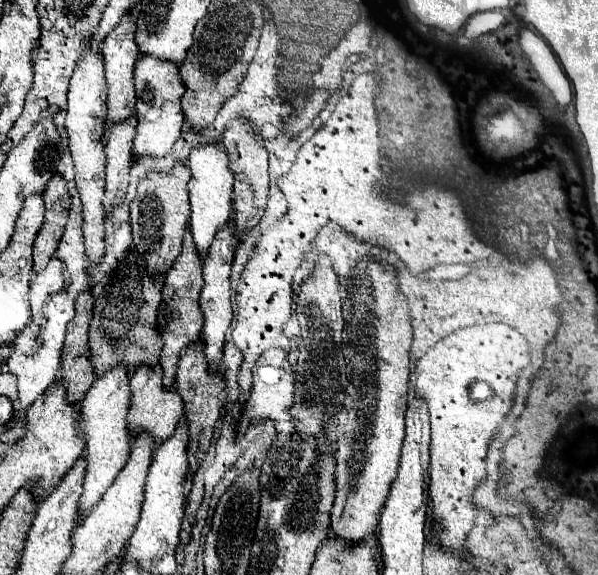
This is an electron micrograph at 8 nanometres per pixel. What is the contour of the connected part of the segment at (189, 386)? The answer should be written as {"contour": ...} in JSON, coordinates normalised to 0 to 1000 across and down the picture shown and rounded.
{"contour":[[[336,597],[316,603],[306,610],[303,624],[299,624],[299,638],[296,638],[296,659],[293,659],[293,680],[299,683],[299,690],[306,694],[306,729],[313,736],[316,746],[316,770],[313,770],[313,798],[316,798],[316,826],[309,833],[313,847],[319,843],[319,830],[329,819],[329,812],[339,805],[346,784],[349,784],[349,770],[353,770],[353,757],[356,757],[356,743],[360,732],[366,729],[366,711],[380,694],[380,677],[376,677],[376,663],[370,649],[349,652],[346,645],[346,628],[339,621],[339,607]]]}

